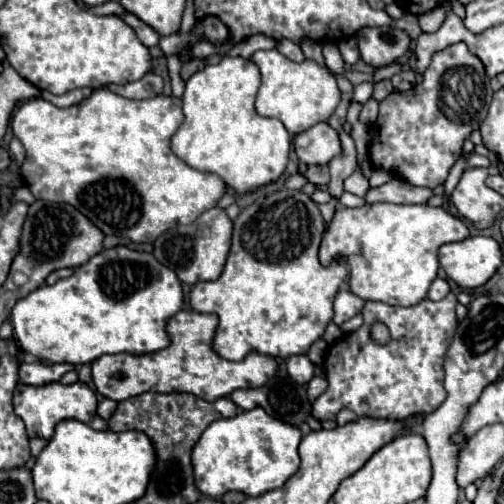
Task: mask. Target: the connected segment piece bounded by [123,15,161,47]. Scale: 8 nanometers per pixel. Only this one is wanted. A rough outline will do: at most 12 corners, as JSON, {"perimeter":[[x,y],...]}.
{"perimeter":[[123,15],[123,21],[147,47],[155,47],[161,35],[135,15]]}

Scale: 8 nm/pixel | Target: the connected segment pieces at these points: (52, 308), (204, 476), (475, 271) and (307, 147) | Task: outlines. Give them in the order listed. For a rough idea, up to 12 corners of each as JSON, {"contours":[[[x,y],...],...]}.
{"contours":[[[119,245],[11,313],[45,363],[153,353],[183,287]],[[261,407],[193,447],[195,487],[259,497],[299,469],[301,431]],[[491,237],[439,249],[447,277],[463,289],[485,285],[503,263]],[[317,123],[295,137],[307,165],[327,165],[341,153],[337,131]]]}

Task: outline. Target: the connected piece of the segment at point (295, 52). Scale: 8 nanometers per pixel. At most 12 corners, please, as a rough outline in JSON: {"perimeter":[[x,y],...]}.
{"perimeter":[[279,39],[275,49],[291,61],[305,59],[299,45]]}

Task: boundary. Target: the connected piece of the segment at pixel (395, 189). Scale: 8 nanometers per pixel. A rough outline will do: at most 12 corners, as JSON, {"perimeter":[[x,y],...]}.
{"perimeter":[[403,179],[369,189],[367,203],[427,203],[429,187]]}

